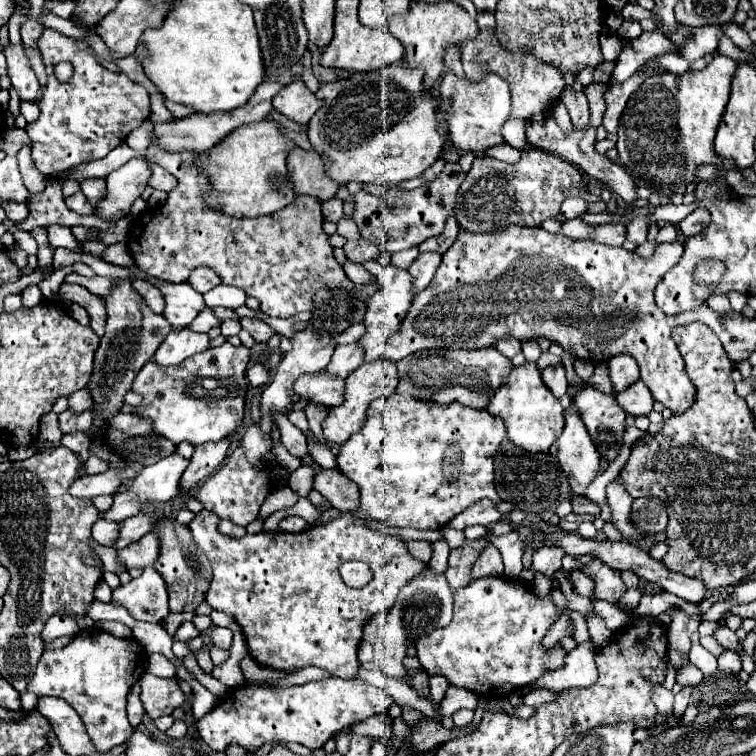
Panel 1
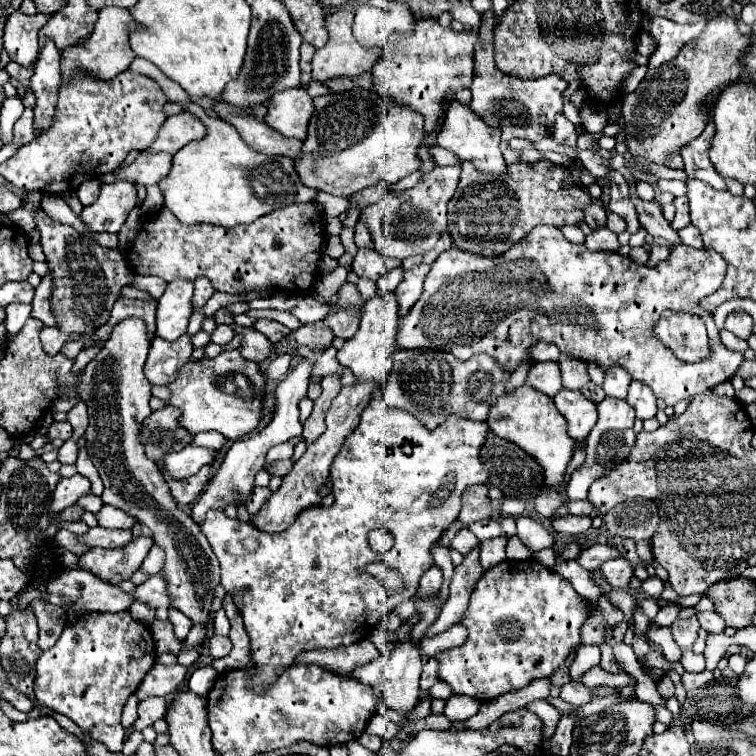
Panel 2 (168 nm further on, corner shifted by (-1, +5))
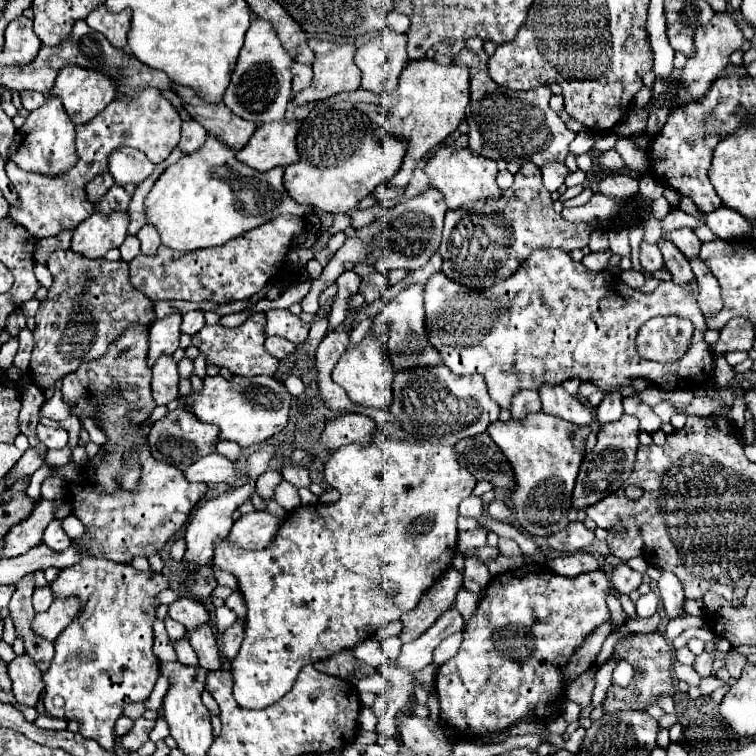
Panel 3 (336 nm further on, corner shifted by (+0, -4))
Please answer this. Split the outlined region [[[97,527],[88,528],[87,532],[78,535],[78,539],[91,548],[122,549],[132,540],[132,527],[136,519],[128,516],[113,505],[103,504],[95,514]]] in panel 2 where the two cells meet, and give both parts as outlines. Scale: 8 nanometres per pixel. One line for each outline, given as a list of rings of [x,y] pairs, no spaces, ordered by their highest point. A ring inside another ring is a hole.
[[[103,504],[103,507],[98,510],[95,516],[98,520],[98,526],[108,529],[131,530],[137,521],[121,509],[107,504]]]
[[[91,527],[87,532],[78,535],[78,539],[91,548],[122,549],[132,540],[131,530]]]

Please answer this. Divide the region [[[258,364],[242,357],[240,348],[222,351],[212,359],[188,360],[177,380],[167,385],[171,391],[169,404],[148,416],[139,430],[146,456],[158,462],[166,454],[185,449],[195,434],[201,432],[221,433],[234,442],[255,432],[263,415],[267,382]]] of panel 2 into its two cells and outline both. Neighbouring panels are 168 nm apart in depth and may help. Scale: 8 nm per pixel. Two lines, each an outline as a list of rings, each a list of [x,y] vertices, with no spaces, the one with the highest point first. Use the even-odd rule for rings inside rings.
[[[240,348],[234,350],[222,351],[214,358],[202,358],[193,362],[188,360],[178,374],[177,380],[171,381],[167,387],[171,391],[169,405],[179,409],[181,417],[179,425],[189,433],[198,434],[201,432],[221,433],[226,440],[245,438],[255,432],[260,420],[262,419],[262,403],[264,403],[264,394],[266,393],[266,374],[260,370],[259,363],[247,361],[242,357]]]
[[[166,404],[146,418],[139,430],[145,454],[151,461],[158,462],[166,454],[178,452],[190,445],[195,434],[179,425],[181,412]]]

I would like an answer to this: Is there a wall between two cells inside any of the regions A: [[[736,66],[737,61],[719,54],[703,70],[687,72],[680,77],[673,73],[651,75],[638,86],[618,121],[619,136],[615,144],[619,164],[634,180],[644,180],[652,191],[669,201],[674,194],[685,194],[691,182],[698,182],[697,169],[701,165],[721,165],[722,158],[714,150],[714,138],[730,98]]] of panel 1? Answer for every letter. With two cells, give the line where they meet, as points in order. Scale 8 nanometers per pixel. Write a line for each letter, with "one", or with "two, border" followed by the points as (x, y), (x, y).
A: one

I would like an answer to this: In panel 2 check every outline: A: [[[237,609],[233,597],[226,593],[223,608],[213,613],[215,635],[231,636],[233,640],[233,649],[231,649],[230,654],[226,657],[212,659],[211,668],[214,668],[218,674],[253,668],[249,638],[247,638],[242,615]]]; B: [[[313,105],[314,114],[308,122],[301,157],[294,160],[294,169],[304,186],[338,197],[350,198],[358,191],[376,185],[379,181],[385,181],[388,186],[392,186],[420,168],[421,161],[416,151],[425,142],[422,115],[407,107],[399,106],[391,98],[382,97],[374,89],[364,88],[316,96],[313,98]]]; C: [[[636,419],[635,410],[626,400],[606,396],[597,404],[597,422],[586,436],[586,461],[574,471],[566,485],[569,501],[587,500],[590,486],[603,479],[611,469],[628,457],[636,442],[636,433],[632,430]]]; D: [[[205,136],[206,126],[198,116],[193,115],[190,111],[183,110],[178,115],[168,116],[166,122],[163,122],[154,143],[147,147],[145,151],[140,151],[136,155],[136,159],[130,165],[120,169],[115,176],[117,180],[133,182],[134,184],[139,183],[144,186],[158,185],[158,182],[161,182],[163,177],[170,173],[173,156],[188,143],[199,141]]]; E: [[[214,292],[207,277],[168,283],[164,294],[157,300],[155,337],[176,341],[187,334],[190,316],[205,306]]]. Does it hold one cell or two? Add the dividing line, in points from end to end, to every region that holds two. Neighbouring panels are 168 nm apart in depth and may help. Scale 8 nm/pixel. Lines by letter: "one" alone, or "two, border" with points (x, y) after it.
A: two, border (223, 607), (229, 623), (228, 633), (230, 635)
B: one
C: one
D: two, border (144, 151), (163, 151), (172, 156)
E: two, border (193, 281), (191, 296), (192, 313)

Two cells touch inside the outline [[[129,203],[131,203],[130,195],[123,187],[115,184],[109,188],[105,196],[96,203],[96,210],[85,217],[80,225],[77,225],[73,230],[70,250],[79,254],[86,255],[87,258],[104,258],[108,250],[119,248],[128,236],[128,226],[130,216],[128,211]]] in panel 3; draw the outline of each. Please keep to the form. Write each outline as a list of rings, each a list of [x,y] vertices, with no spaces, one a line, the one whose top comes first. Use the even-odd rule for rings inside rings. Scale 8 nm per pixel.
[[[115,184],[109,188],[105,196],[96,203],[96,209],[101,213],[112,213],[112,210],[128,210],[129,203],[131,203],[130,195],[123,189],[123,187]]]
[[[96,209],[73,230],[70,250],[87,258],[104,258],[108,250],[119,248],[128,236],[128,210],[101,213]]]

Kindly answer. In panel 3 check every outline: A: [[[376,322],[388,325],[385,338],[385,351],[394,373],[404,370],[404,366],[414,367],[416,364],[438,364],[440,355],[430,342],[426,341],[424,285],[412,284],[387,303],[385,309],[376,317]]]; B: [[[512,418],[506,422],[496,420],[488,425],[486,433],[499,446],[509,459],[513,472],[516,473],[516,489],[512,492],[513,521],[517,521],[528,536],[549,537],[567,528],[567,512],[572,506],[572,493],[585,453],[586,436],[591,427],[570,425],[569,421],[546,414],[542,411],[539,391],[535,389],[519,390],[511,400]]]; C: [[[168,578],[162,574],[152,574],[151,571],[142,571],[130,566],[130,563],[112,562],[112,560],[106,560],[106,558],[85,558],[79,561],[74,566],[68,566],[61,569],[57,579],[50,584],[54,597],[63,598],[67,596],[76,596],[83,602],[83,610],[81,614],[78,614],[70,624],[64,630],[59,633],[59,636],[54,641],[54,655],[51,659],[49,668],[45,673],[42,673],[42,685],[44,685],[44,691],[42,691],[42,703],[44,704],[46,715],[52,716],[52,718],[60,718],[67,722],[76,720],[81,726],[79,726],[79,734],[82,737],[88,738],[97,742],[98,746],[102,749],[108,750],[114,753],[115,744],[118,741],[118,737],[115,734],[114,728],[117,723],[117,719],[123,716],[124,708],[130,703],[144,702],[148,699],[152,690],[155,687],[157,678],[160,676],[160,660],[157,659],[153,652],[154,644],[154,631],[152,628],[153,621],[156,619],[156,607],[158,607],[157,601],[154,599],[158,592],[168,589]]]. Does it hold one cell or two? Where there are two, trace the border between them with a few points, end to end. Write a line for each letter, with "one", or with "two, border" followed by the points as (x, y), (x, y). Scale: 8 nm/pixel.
A: one
B: two, border (541, 411), (528, 412), (522, 418), (512, 418)
C: one

